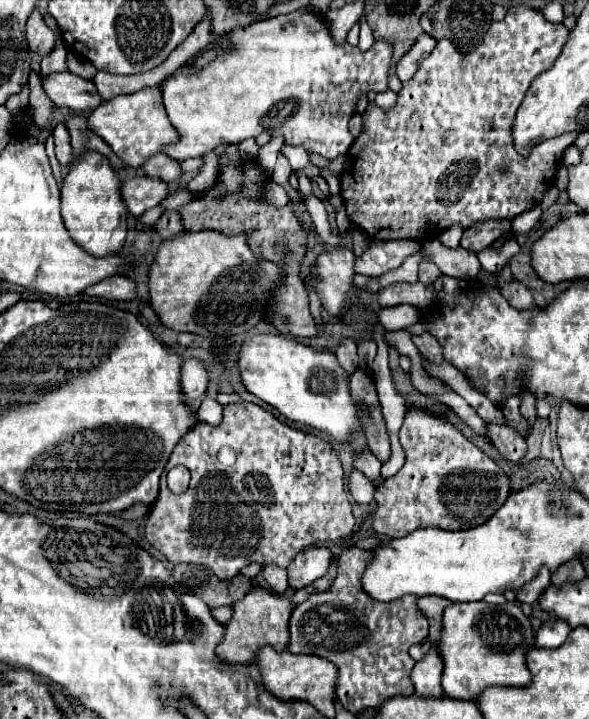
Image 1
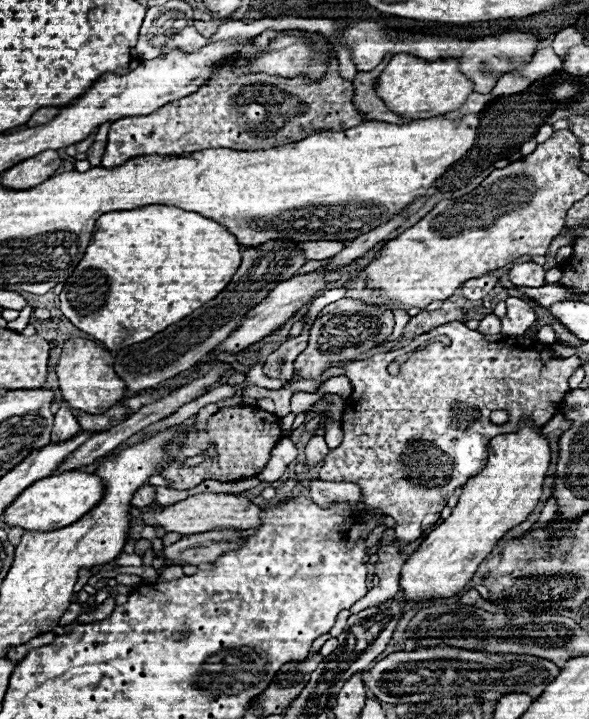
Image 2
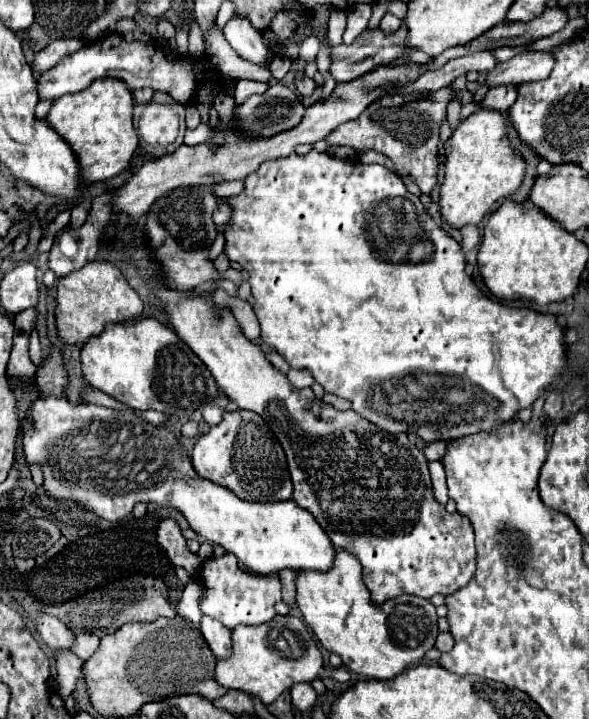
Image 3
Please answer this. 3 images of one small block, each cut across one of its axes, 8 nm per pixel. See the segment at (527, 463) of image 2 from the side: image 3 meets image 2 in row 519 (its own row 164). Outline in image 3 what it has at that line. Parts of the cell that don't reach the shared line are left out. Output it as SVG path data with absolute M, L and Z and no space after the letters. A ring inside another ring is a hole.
M480 108L470 114L446 144L446 174L440 188L442 216L450 226L462 228L466 224L480 224L500 198L512 196L524 182L526 162L510 144L506 132L506 114Z

